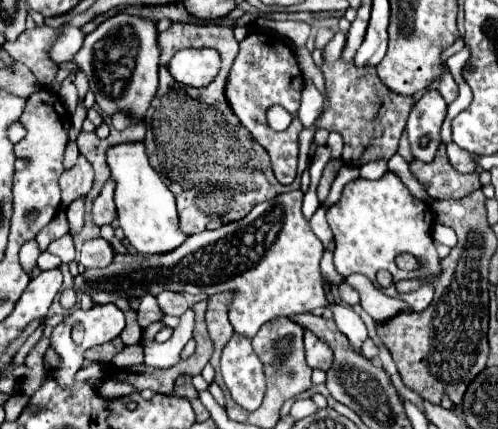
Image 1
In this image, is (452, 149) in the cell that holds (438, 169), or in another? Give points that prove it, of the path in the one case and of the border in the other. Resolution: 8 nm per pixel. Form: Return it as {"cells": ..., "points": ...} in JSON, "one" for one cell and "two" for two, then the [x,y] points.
{"cells":"two","points":[[446,147],[446,153],[449,162],[457,172],[460,172],[461,174],[472,174],[473,172],[476,172]]}

